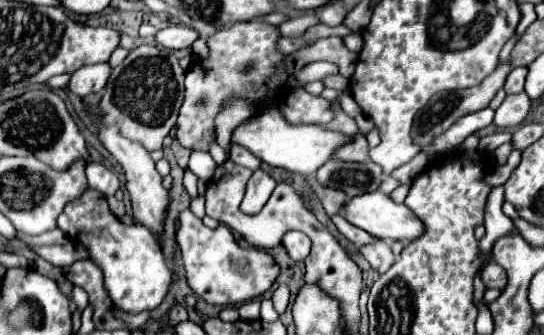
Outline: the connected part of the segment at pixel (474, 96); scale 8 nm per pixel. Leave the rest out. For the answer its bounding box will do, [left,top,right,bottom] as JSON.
[412,62,512,150]

